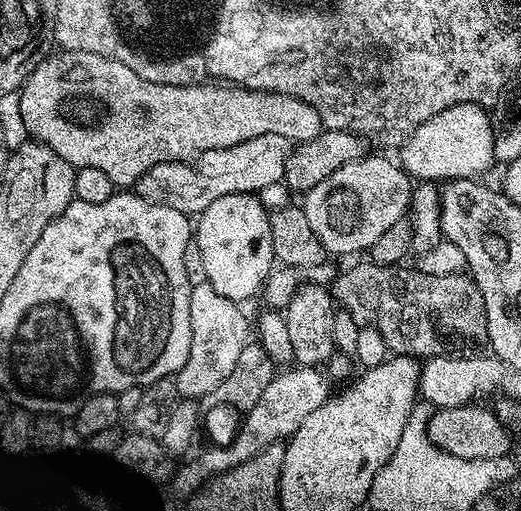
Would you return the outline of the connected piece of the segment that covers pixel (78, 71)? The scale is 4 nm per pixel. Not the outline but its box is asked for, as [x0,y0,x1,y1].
[19,52,324,190]

